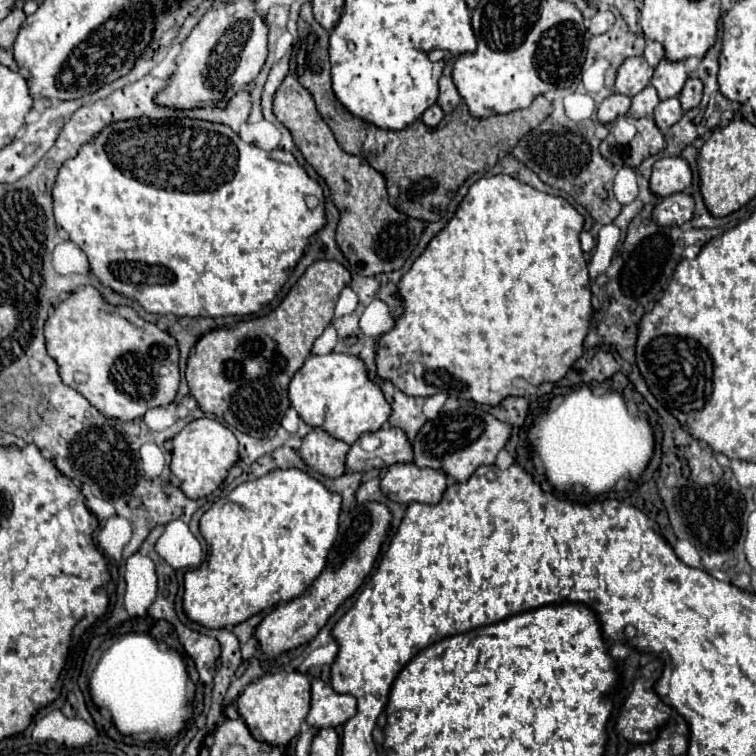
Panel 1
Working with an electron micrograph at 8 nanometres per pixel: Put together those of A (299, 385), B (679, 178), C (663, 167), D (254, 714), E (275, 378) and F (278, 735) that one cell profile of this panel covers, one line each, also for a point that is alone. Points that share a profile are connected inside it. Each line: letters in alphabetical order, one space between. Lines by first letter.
A
B C
D F
E

